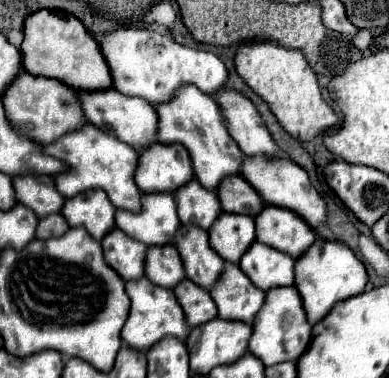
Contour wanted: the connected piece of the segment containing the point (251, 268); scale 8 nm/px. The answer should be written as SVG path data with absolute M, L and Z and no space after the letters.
M253 242L253 246L249 246L247 254L241 256L239 266L263 292L271 286L293 286L295 280L295 260L289 258L289 254L281 254L261 242Z

